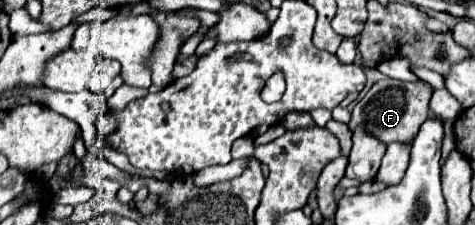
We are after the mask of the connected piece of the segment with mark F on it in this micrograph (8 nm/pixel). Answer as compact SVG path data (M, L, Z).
M396 79L376 81L352 111L352 131L362 127L366 133L374 135L386 145L394 141L410 143L430 113L428 109L430 91L432 91L430 85L424 85L424 83L404 83Z

